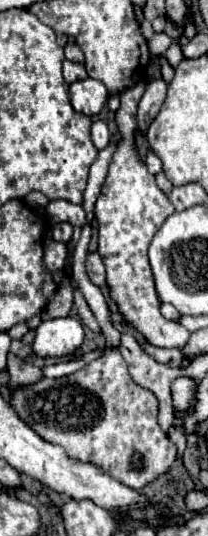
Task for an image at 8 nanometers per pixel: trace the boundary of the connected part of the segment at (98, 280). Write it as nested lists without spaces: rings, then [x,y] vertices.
[[[87,253],[87,259],[85,259],[85,269],[87,269],[87,275],[91,279],[93,285],[105,289],[105,267],[103,267],[103,261],[99,257],[99,253]]]

